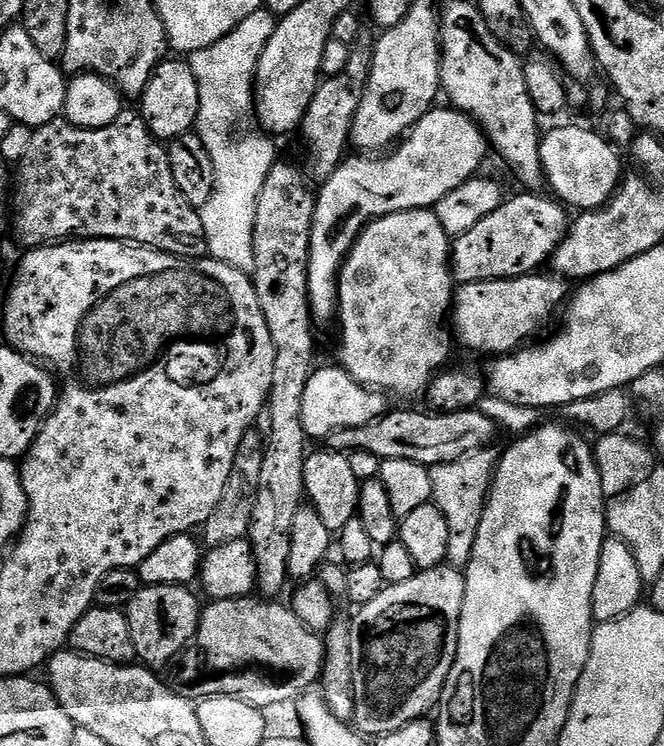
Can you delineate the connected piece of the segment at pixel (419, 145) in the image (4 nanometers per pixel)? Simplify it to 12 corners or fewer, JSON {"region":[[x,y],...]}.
{"region":[[433,107],[387,154],[349,155],[319,185],[312,318],[339,311],[340,269],[371,222],[435,209],[490,152]]}

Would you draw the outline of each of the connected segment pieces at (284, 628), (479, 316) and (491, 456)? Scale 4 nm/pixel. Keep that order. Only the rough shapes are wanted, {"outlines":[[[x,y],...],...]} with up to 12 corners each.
{"outlines":[[[214,600],[196,668],[316,668],[324,642],[287,603]],[[544,274],[459,285],[455,339],[507,356],[570,296]],[[480,449],[435,464],[432,502],[449,527],[447,561],[467,567],[498,463]]]}

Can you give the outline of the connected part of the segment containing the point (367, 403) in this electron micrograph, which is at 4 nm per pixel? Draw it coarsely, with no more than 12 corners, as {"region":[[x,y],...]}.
{"region":[[317,367],[302,394],[302,426],[324,442],[390,408],[345,368]]}

